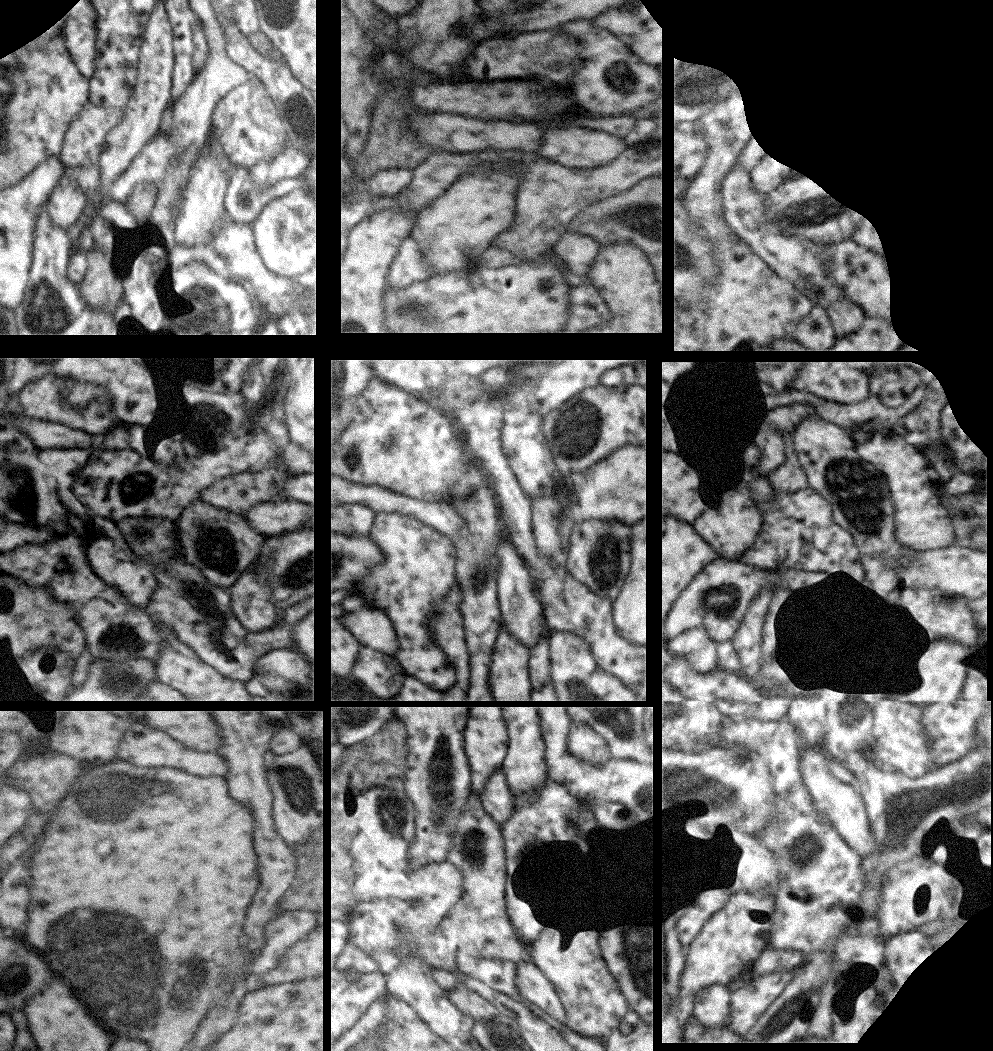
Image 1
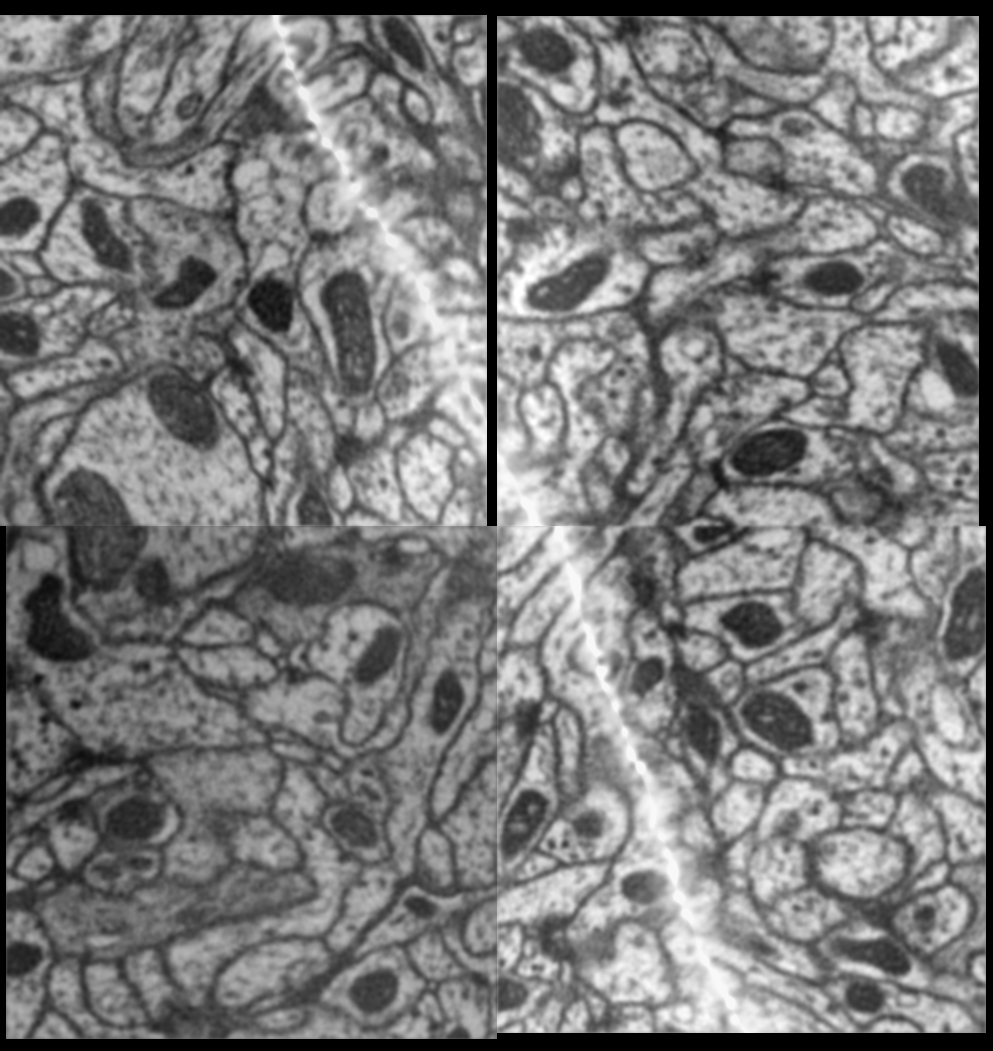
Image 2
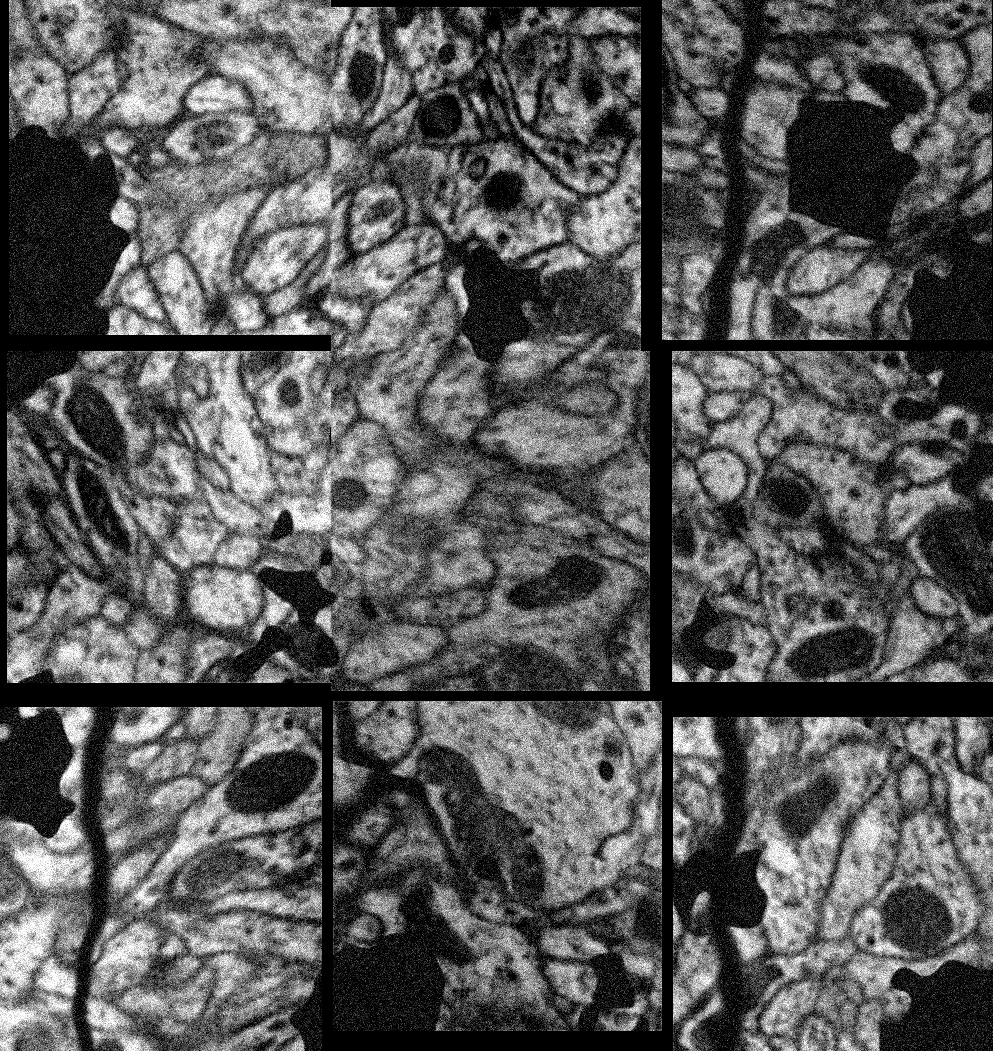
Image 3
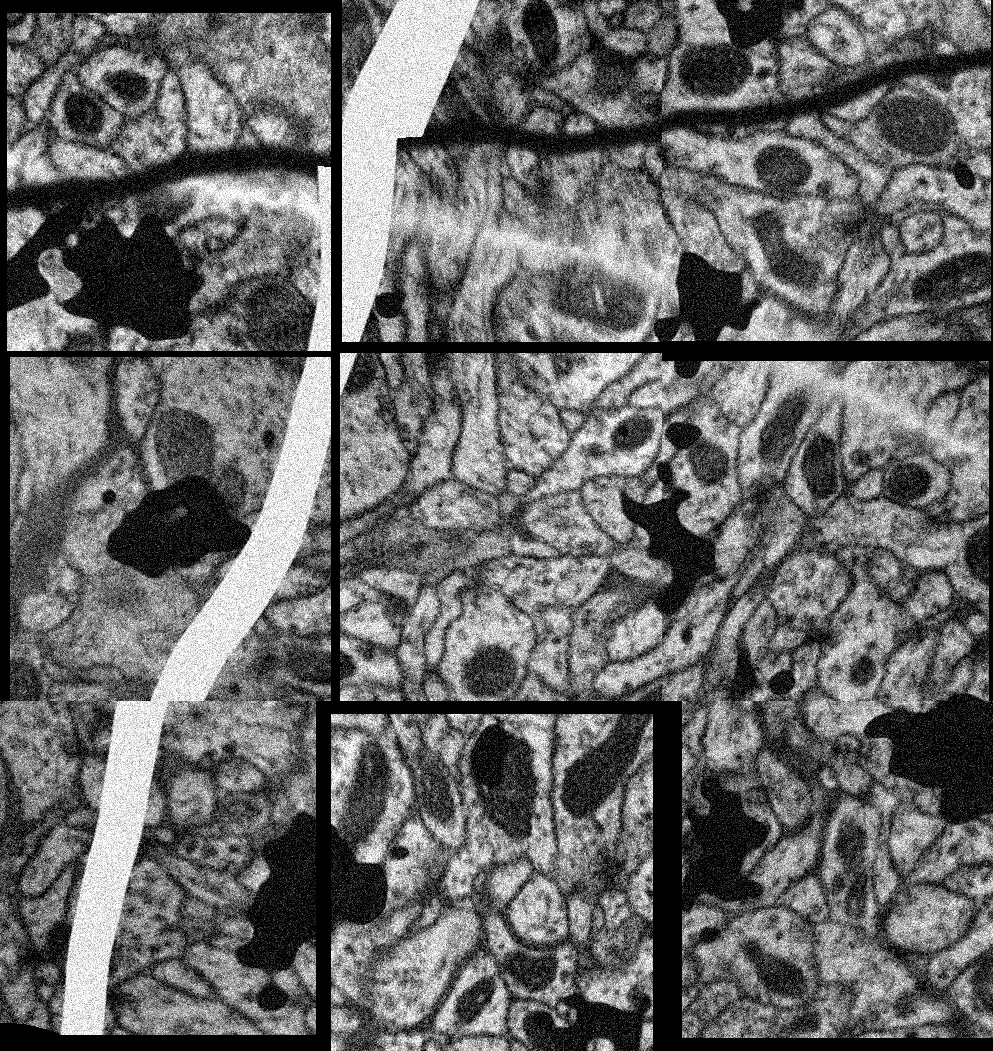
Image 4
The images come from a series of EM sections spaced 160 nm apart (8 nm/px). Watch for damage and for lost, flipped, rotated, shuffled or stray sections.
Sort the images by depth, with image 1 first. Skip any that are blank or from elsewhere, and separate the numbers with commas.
1, 2, 3, 4

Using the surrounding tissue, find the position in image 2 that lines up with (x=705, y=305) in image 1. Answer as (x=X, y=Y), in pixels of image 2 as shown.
(x=940, y=402)

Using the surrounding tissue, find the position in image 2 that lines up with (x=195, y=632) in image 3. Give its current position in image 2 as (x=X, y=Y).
(x=814, y=898)

